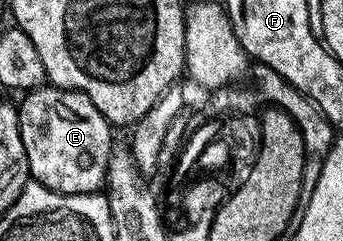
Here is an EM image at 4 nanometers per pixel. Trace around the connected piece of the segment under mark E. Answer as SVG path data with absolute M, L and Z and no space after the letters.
M44 86L42 88L32 88L30 92L22 97L23 101L18 101L19 121L21 122L21 142L25 142L25 154L29 158L29 170L31 171L31 180L34 183L45 186L54 192L61 194L89 194L90 192L99 192L107 182L107 167L111 164L113 149L111 149L111 131L112 125L93 106L91 99L84 92L74 92L72 88L56 88L54 86Z

